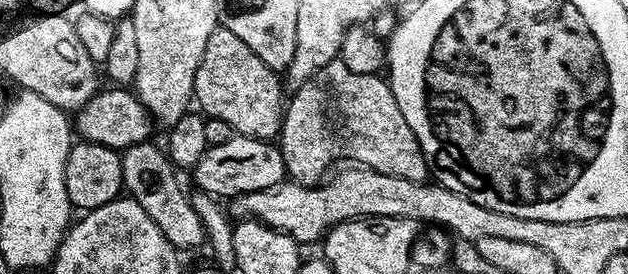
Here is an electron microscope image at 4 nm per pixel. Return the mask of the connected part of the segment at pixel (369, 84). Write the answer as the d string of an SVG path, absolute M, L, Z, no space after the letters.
M340 58L329 61L325 69L317 69L317 73L313 73L313 77L309 77L305 85L286 100L277 146L283 155L287 175L304 185L320 182L336 166L334 163L338 159L347 159L343 161L418 183L424 182L429 175L427 159L419 148L413 129L409 129L409 121L405 121L405 113L401 113L401 105L397 105L397 97L393 97L390 82L379 73L353 73L353 69L349 69Z

